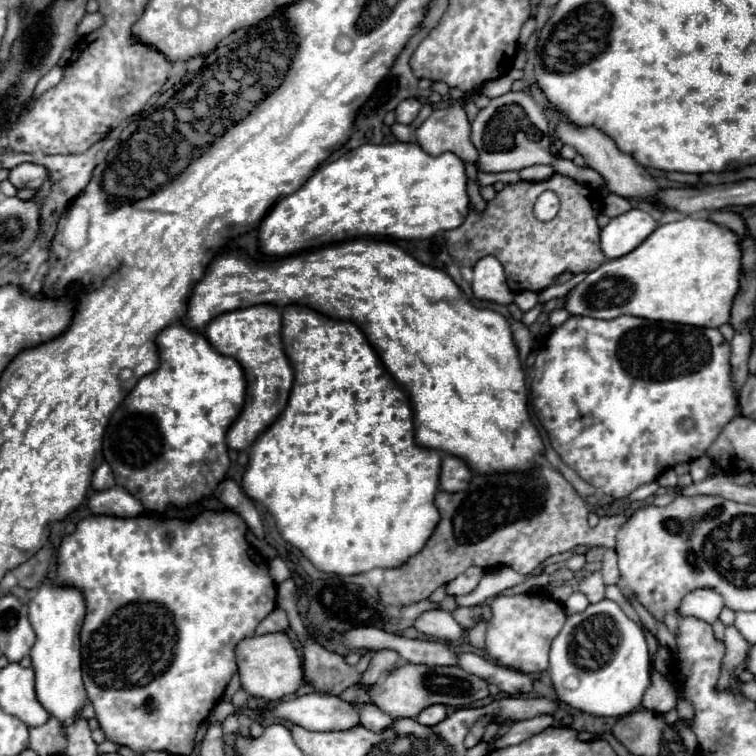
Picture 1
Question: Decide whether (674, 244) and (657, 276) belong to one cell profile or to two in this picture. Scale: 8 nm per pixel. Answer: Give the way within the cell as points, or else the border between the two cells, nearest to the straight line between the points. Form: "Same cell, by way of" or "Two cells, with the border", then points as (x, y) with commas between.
Same cell, by way of (667, 260)

